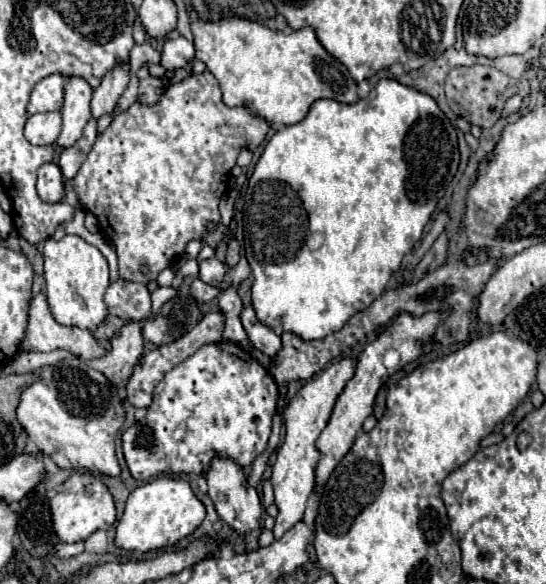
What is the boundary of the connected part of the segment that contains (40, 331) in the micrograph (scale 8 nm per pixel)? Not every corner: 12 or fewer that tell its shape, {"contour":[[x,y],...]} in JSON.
{"contour":[[46,294],[28,310],[22,352],[68,350],[82,360],[108,350],[90,330],[54,320]]}

